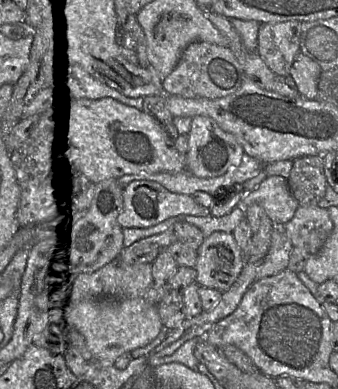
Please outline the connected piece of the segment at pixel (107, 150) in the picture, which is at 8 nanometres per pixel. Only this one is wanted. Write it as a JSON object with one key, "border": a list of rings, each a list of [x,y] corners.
{"border":[[[113,98],[84,100],[57,128],[56,159],[71,166],[94,184],[139,173],[176,173],[186,170],[186,157],[179,153],[160,125],[145,112]]]}

